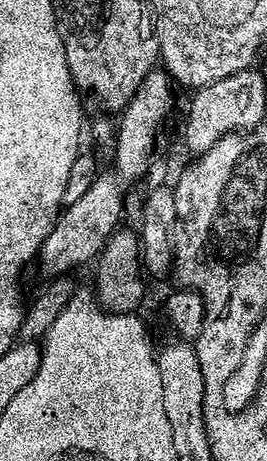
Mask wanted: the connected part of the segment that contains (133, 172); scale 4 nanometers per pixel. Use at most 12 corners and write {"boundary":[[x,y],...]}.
{"boundary":[[165,70],[116,123],[114,175],[59,214],[36,263],[47,280],[97,260],[174,107]]}

